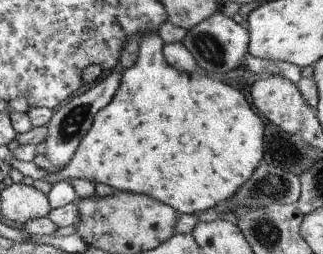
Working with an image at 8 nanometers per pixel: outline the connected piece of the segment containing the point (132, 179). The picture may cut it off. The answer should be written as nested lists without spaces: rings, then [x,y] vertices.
[[[149,30],[140,37],[138,40],[138,58],[130,68],[124,70],[119,89],[113,96],[111,103],[95,114],[92,126],[81,138],[78,148],[75,150],[73,157],[65,169],[51,173],[51,175],[47,175],[43,180],[56,184],[65,178],[76,177],[77,179],[87,179],[87,181],[91,181],[91,183],[94,184],[105,183],[105,185],[111,185],[111,187],[117,191],[125,190],[135,192],[136,194],[151,196],[156,200],[174,207],[179,214],[189,213],[189,215],[194,213],[201,214],[211,208],[219,208],[236,194],[236,191],[241,185],[253,175],[253,172],[259,165],[259,161],[264,159],[263,131],[265,131],[265,126],[263,125],[263,121],[259,118],[259,115],[251,109],[251,105],[249,105],[247,99],[239,90],[209,75],[198,74],[197,72],[177,71],[171,64],[167,63],[167,60],[164,58],[163,48],[164,41],[158,32]]]

